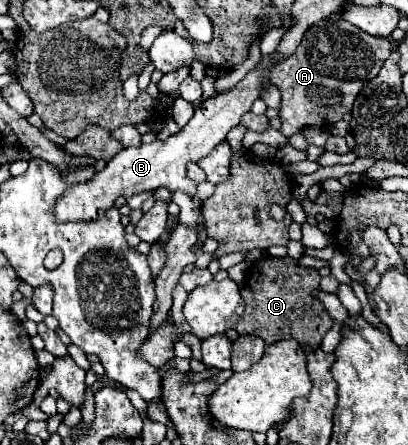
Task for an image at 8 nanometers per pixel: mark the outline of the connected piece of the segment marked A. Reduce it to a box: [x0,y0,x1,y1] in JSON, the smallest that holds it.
[269,19,389,137]

